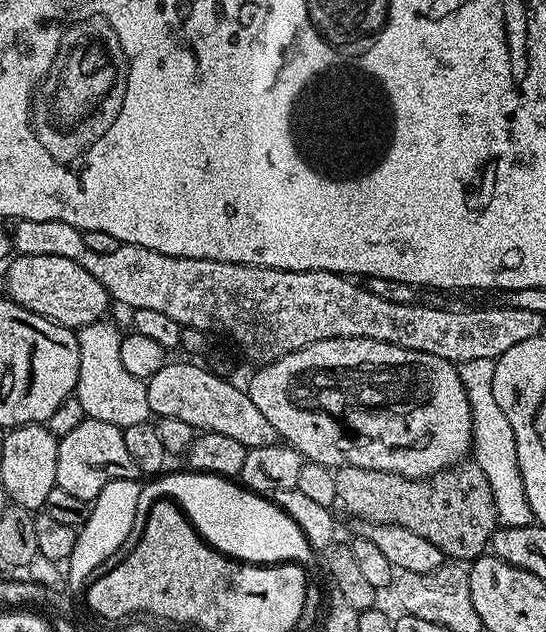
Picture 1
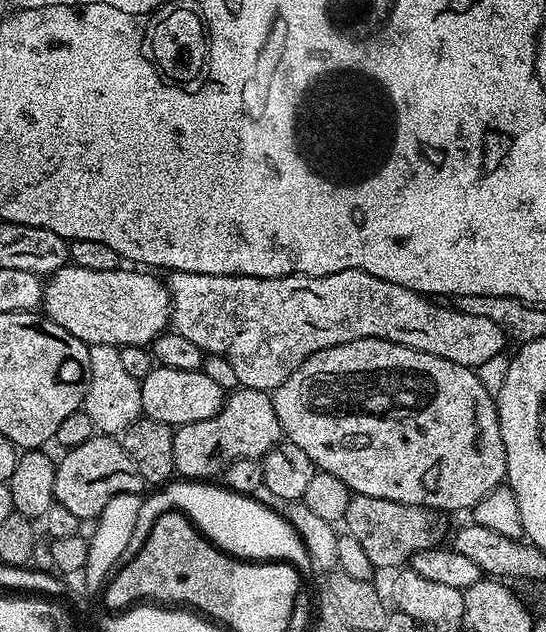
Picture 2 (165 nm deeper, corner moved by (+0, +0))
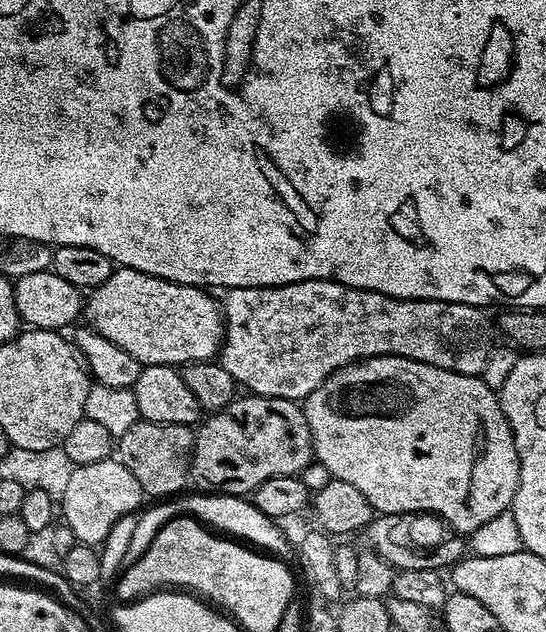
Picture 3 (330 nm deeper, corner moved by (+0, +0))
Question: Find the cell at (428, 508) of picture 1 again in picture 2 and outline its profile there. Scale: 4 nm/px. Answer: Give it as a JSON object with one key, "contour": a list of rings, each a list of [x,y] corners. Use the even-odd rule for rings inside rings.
{"contour":[[[353,495],[342,524],[343,527],[348,527],[345,528],[347,535],[358,538],[358,543],[361,544],[362,550],[366,550],[374,567],[378,570],[396,570],[407,565],[417,552],[438,548],[445,543],[450,527],[448,528],[443,519],[447,520],[439,511],[431,508],[390,502],[386,498]]]}

